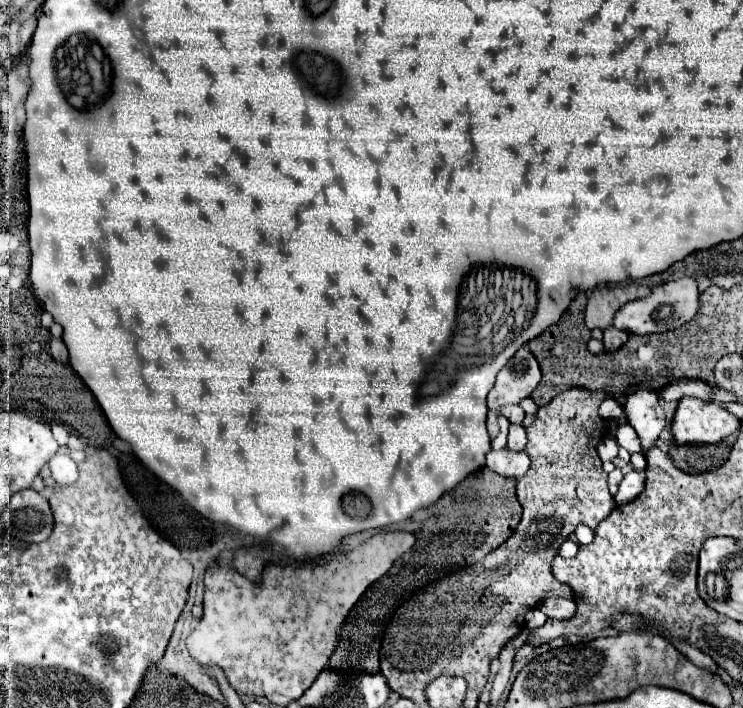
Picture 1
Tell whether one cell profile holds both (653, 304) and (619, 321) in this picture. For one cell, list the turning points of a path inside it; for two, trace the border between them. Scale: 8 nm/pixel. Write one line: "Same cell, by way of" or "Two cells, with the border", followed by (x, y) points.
Same cell, by way of (622, 318)

